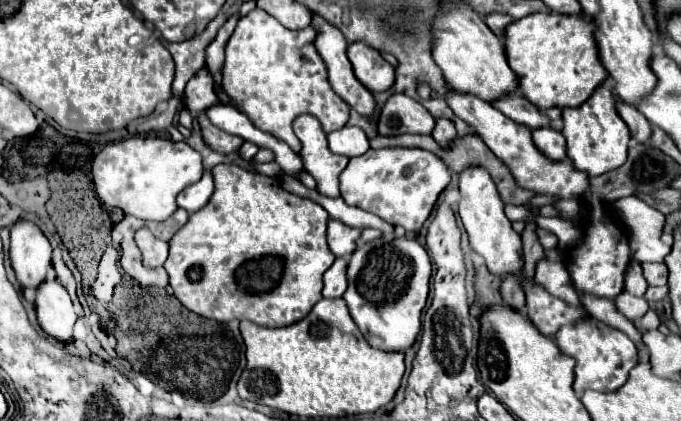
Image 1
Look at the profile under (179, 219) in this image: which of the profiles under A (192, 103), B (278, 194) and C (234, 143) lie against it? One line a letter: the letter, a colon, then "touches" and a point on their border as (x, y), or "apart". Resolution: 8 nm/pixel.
A: apart
B: touches (180, 228)
C: apart

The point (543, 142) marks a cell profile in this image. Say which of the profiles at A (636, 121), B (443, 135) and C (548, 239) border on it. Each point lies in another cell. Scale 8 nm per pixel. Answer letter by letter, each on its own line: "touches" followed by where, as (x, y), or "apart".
A: apart
B: apart
C: apart

